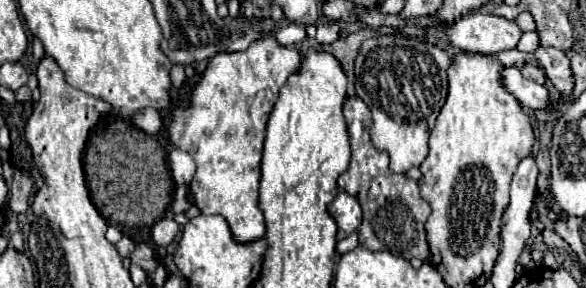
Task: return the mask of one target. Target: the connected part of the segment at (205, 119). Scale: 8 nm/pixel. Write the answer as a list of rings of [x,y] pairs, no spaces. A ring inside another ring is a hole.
[[[272,33],[256,39],[256,43],[250,43],[244,51],[214,55],[192,93],[190,109],[176,109],[168,127],[170,143],[190,153],[196,161],[196,175],[190,183],[196,205],[204,215],[224,215],[234,239],[240,243],[256,241],[266,233],[264,213],[258,207],[266,123],[280,87],[300,69],[300,63],[300,51],[286,49]]]

